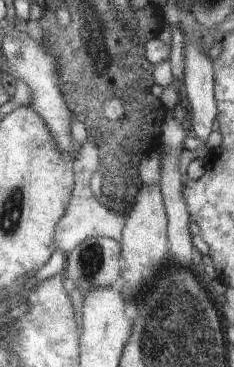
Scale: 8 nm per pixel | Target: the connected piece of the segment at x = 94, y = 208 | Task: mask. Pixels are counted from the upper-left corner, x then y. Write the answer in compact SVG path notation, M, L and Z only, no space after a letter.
M89 135L86 143L82 145L77 155L79 157L71 162L75 182L74 192L64 216L57 222L54 233L56 248L62 250L64 255L70 254L80 243L89 238L104 237L121 240L126 219L123 215L113 212L100 203L90 189L90 181L92 175L95 173L99 157L98 149L92 136Z

